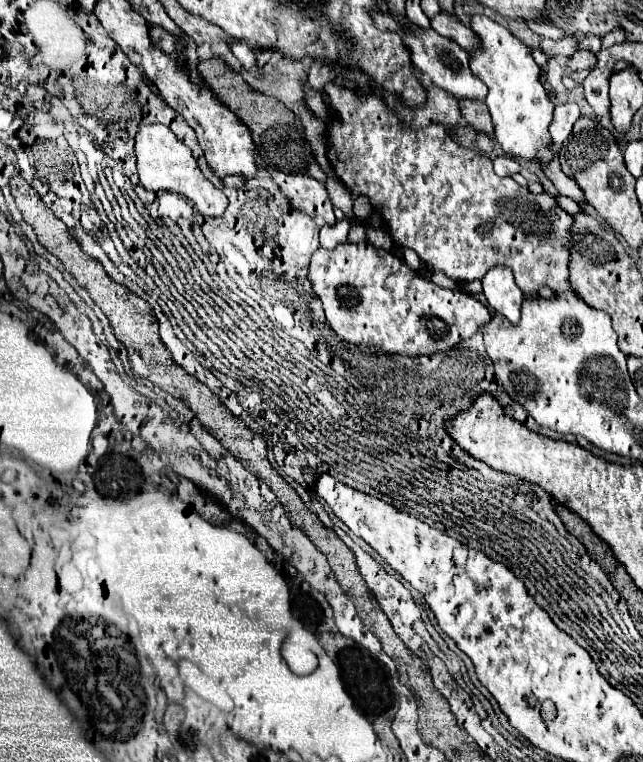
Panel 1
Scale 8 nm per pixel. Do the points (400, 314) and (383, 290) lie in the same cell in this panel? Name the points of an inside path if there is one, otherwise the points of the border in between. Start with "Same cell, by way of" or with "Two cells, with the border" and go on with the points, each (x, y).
Same cell, by way of (389, 308)

